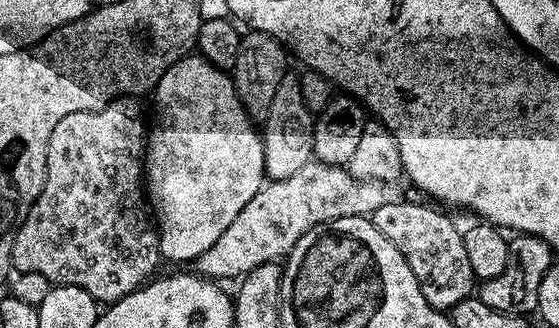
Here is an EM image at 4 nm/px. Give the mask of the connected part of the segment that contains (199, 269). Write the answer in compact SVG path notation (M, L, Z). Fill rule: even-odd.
M318 162L301 166L290 178L264 183L258 194L249 198L245 210L233 218L225 234L196 258L194 271L216 282L242 278L257 266L282 261L297 246L297 238L313 230L313 226L350 216L370 218L381 206L402 201L405 194L399 187L398 183L355 180L343 166Z

